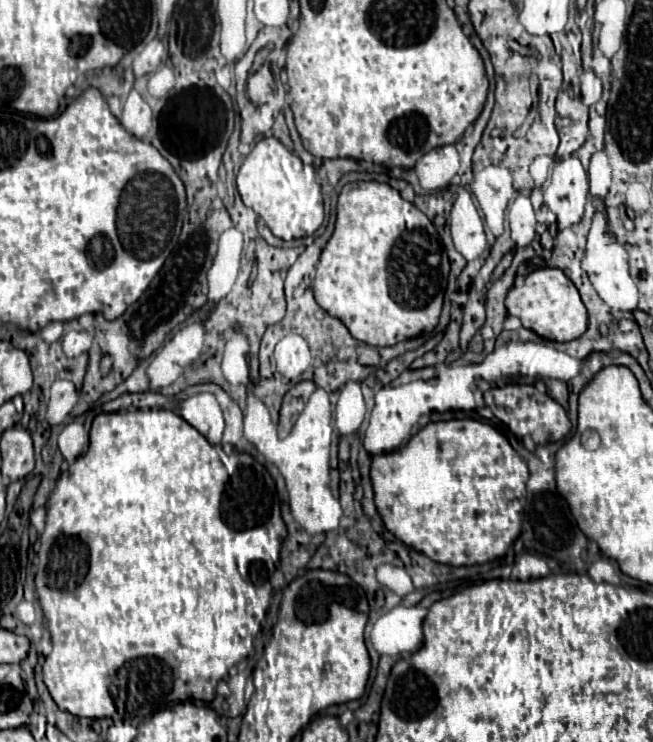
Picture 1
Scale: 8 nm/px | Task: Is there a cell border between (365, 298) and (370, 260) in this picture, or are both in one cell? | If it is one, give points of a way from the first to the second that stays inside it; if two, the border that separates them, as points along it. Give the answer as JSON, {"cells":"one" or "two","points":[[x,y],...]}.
{"cells":"one","points":[[365,279]]}

